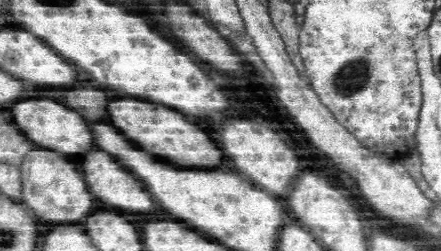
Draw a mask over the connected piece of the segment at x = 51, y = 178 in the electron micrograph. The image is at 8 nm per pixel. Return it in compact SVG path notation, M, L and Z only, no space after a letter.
M32 151L25 157L20 164L22 171L22 179L28 179L28 171L32 169L40 169L40 163L46 161L46 205L27 205L38 217L42 217L44 221L80 221L82 217L86 217L92 209L94 209L95 195L90 192L88 185L86 185L86 178L72 163L66 161L66 157L62 157L60 153L54 151Z

